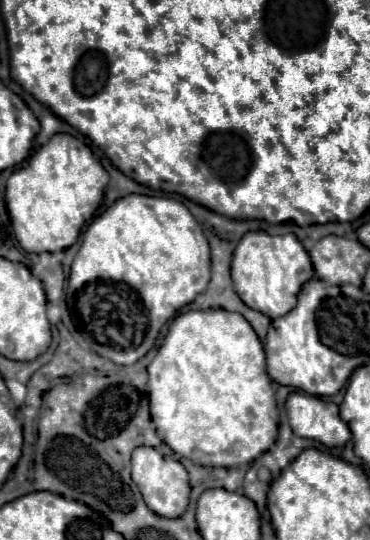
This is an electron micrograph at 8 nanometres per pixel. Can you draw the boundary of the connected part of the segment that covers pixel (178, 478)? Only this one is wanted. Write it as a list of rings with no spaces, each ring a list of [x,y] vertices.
[[[137,447],[131,459],[131,477],[139,487],[147,507],[161,517],[181,517],[189,505],[189,475],[185,467],[153,447]]]

